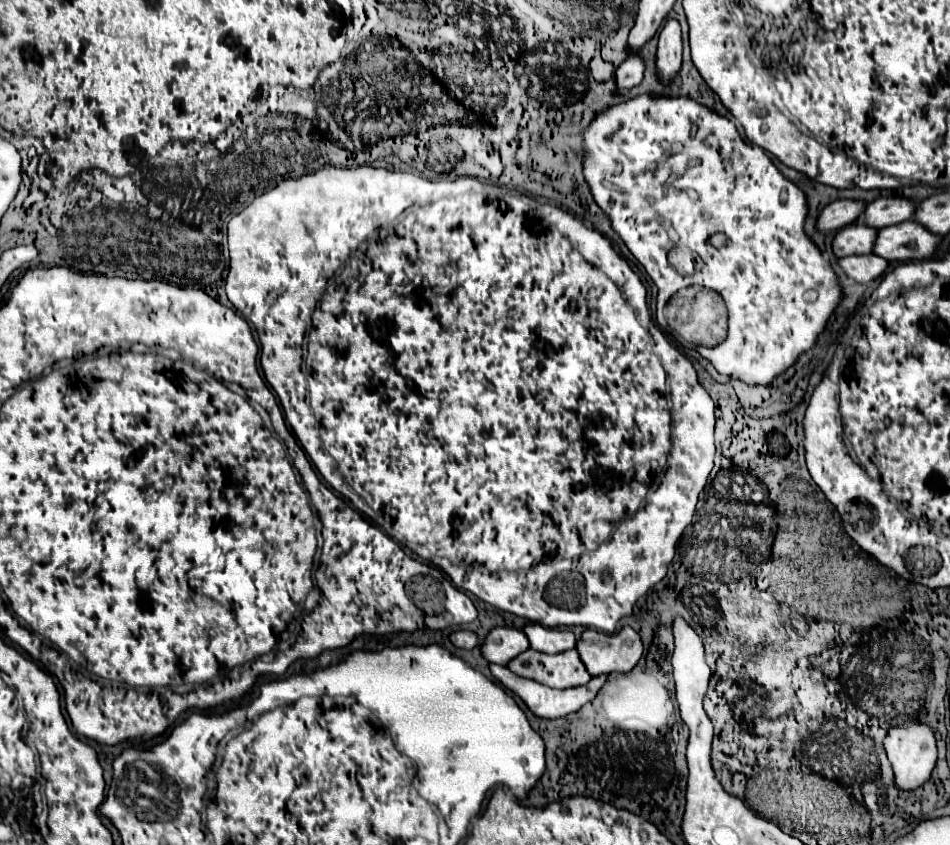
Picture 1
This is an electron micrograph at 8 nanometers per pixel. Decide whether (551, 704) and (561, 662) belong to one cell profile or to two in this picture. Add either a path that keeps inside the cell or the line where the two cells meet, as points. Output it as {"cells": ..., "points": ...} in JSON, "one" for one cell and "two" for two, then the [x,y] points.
{"cells":"two","points":[[508,665],[509,669],[518,676],[538,681],[555,689],[561,689]]}

